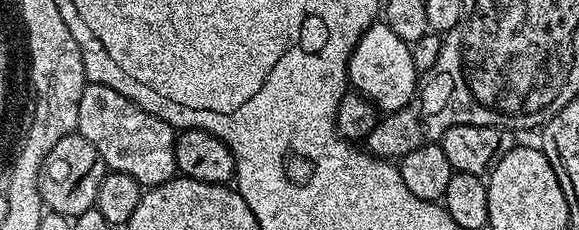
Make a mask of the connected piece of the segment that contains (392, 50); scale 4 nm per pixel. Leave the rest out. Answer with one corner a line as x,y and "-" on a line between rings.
377,23
368,29
348,61
351,88
361,97
368,98
377,110
385,114
406,108
417,96
416,73
418,74
418,62
413,46
398,39
398,35
394,35
394,31
390,31
390,27
383,23

